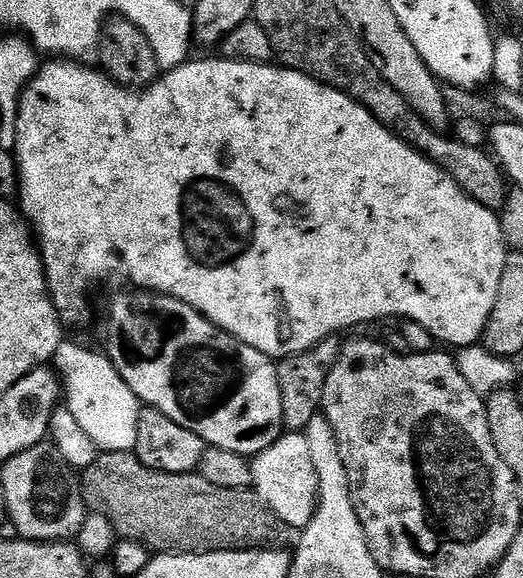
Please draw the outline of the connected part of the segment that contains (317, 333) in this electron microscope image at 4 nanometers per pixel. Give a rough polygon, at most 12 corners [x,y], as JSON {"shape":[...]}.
{"shape":[[48,61],[19,210],[65,324],[470,348],[500,216],[358,101]]}

